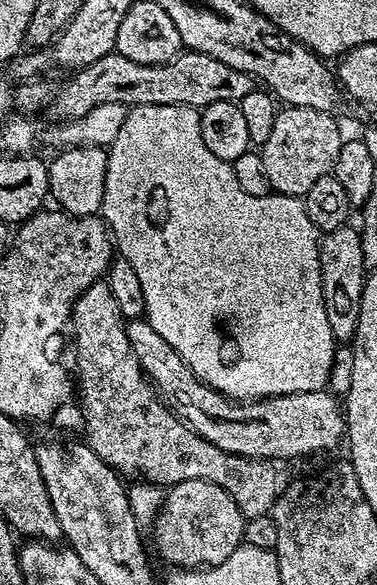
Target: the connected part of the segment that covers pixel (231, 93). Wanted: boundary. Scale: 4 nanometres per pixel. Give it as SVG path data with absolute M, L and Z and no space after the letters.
M116 51L103 55L87 67L74 72L59 93L52 96L49 110L57 121L83 118L105 103L123 103L130 107L139 105L185 105L198 111L211 103L239 102L255 88L254 78L206 53L182 51L175 59L162 65L140 65Z

